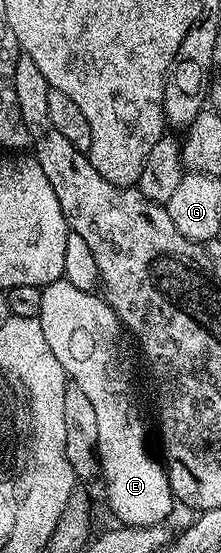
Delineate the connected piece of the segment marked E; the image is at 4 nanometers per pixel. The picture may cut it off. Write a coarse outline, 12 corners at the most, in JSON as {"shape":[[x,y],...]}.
{"shape":[[46,284],[42,334],[98,422],[121,525],[163,525],[174,497],[133,397],[104,384],[103,295]]}

